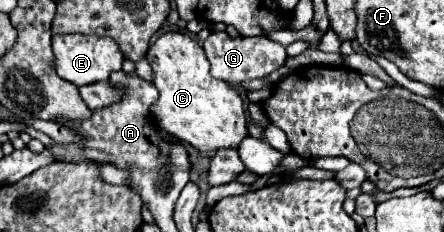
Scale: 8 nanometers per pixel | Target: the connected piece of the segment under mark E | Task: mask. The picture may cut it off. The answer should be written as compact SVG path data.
M54 34L52 52L54 52L56 74L74 86L86 86L106 80L112 72L120 70L124 62L122 52L112 38L94 36L94 34Z

